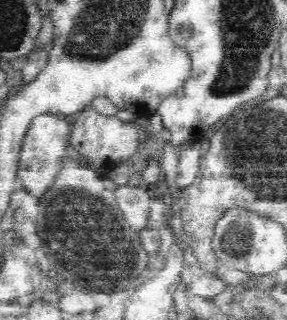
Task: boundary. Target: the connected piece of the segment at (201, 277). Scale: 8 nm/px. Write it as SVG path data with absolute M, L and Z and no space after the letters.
M189 248L183 254L181 279L186 284L188 295L201 296L209 301L220 292L224 292L228 285L216 274L202 271Z

